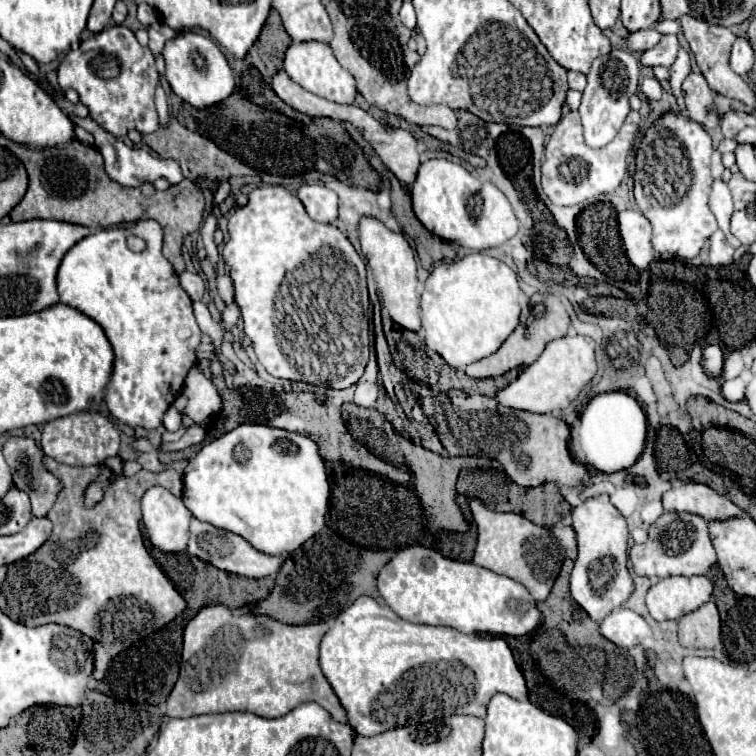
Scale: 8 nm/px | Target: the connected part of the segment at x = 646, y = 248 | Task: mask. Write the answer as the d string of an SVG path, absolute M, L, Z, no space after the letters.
M625 210L619 214L619 232L629 262L637 270L647 270L655 258L651 246L651 224L639 210Z

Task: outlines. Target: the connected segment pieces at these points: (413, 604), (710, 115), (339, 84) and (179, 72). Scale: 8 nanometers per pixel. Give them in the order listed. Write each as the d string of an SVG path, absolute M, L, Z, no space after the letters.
M423 546L403 548L379 574L379 592L385 604L413 624L449 626L463 634L525 636L539 626L541 614L529 590L501 574L477 568L473 562L443 558Z
M689 74L683 80L683 94L691 120L717 122L717 112L713 112L713 92L701 74Z
M295 42L295 44L291 44L285 54L285 60L283 60L283 70L299 86L303 86L305 90L309 90L321 98L327 98L337 104L353 104L355 102L355 96L357 96L355 78L337 62L337 58L333 56L333 52L327 44L321 44L321 42Z
M181 32L177 34L177 38L165 44L163 58L165 58L165 78L171 90L193 108L197 110L209 108L233 94L235 88L233 72L229 68L225 54L211 38L195 32Z

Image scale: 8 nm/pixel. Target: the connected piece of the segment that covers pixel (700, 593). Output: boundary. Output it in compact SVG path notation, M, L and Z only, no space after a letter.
M671 576L653 584L647 592L647 608L657 622L679 620L697 610L713 596L713 582L707 576Z

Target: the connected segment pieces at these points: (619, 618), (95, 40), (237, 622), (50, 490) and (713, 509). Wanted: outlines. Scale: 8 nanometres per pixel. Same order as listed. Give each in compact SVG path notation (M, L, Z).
M617 608L601 622L601 634L619 648L633 648L651 636L651 628L637 612Z
M111 26L81 42L79 50L71 50L63 58L57 76L59 86L63 90L75 88L81 104L89 108L89 118L113 136L125 136L131 128L141 134L159 130L159 118L153 102L155 88L159 84L155 60L151 50L141 46L129 28Z
M221 604L205 606L185 626L181 672L167 698L167 716L253 712L279 718L301 702L317 702L335 720L347 724L347 712L319 666L319 642L327 630L327 622L287 626L269 616L235 618Z
M13 436L3 446L3 456L11 466L13 482L19 490L27 492L33 504L33 516L43 518L55 504L59 480L41 464L43 452L31 438Z
M685 482L665 492L663 506L667 512L689 512L705 520L731 520L743 514L727 496L697 482Z

